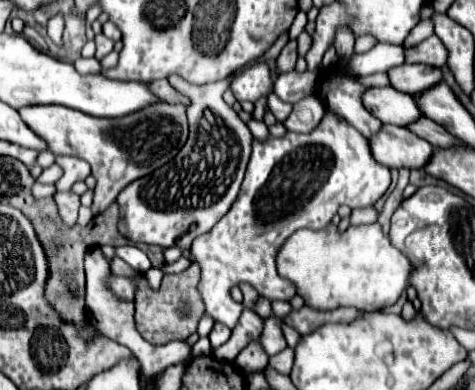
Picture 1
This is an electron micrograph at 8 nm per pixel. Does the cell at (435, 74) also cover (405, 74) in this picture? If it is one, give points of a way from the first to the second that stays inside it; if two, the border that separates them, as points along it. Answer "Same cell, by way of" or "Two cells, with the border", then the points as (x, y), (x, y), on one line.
Same cell, by way of (420, 80)

